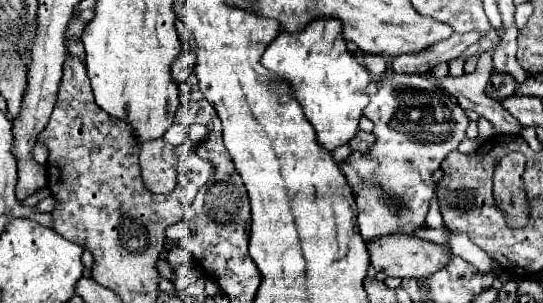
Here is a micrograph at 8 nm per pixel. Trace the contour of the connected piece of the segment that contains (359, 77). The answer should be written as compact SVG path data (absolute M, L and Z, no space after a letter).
M316 18L316 22L308 22L300 34L280 30L278 38L268 44L262 64L290 82L294 98L300 102L306 118L316 130L318 142L326 150L334 150L352 140L362 110L368 104L366 88L372 78L366 66L348 50L340 34L338 18Z

